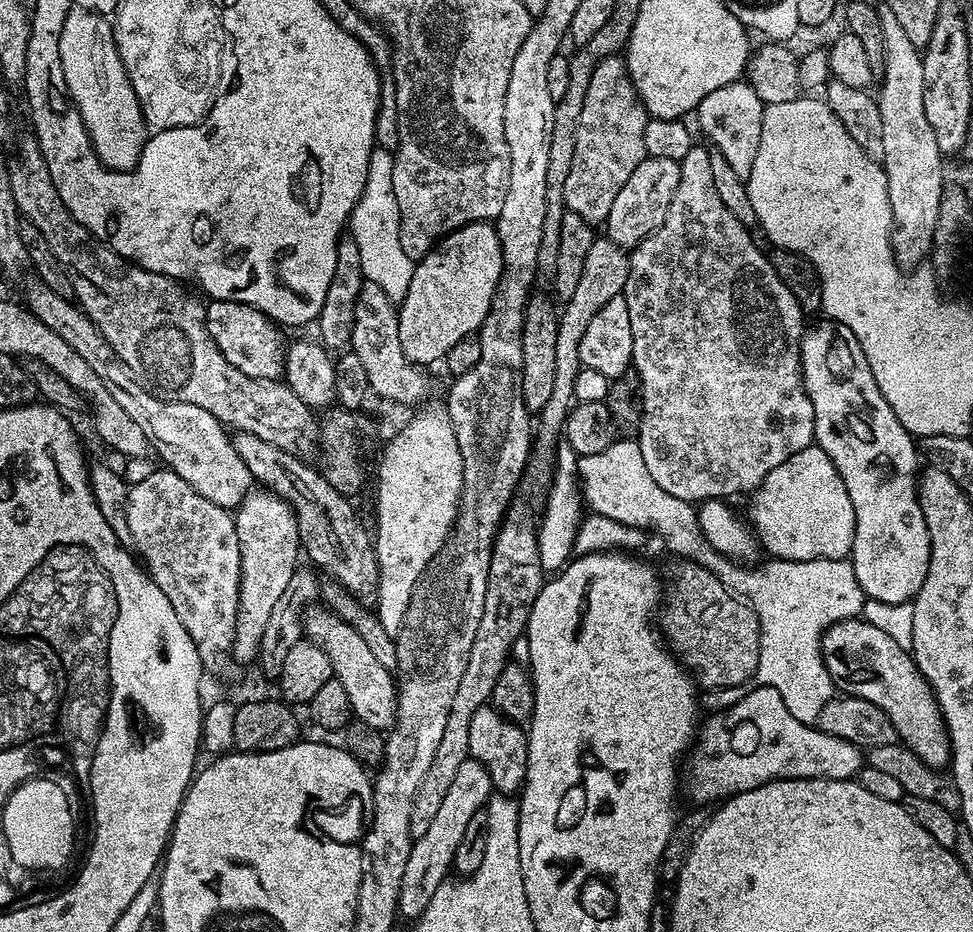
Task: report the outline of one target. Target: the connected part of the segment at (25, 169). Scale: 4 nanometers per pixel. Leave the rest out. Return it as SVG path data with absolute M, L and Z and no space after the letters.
M17 135L14 141L16 156L14 152L10 160L10 190L14 190L14 202L21 217L38 226L38 231L46 238L54 258L58 258L58 262L64 267L71 295L76 295L75 303L92 320L102 338L113 347L118 358L154 395L167 401L202 406L228 430L258 434L262 442L270 442L294 454L300 460L315 461L315 456L317 459L321 451L320 420L317 413L308 408L306 402L302 402L302 398L298 398L298 394L294 394L292 387L283 379L250 378L250 374L242 374L238 366L230 366L222 350L218 350L218 342L210 338L206 322L206 304L199 295L191 296L187 292L189 289L181 281L154 274L142 266L133 264L125 256L119 256L98 237L92 236L90 230L86 230L86 226L82 226L82 222L78 222L74 214L66 210L62 198L58 198L54 178L50 178L46 158L42 158L42 150L35 135L27 135Z

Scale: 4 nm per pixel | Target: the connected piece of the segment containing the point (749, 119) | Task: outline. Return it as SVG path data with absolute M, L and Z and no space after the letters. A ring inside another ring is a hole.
M737 82L722 86L722 90L714 90L714 94L706 94L696 108L695 119L700 119L706 135L712 139L711 147L730 162L734 174L745 182L750 178L750 170L754 166L754 157L758 154L758 146L762 142L762 122L766 105L754 94L754 90L746 82Z

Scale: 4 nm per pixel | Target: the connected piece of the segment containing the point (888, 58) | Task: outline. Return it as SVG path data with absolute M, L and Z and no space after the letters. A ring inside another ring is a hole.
M887 6L879 9L884 43L884 75L879 81L878 103L882 114L882 167L890 194L892 211L892 249L905 270L915 270L929 259L934 248L940 203L946 191L945 157L938 150L934 129L922 104L924 57L910 42L898 18Z

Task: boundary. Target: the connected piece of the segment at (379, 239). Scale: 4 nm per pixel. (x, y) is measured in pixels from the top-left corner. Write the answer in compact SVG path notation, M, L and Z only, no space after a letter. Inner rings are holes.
M379 146L373 148L370 166L366 170L366 186L348 217L347 227L354 242L358 242L365 281L378 286L391 300L399 302L406 298L406 290L410 290L410 278L416 266L406 250L402 250L398 198L394 198L395 161L393 153Z

